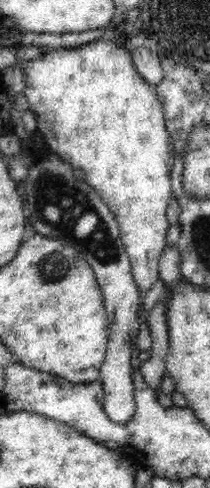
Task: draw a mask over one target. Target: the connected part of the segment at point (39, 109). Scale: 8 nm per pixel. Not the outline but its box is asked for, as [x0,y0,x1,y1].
[17,40,173,292]

